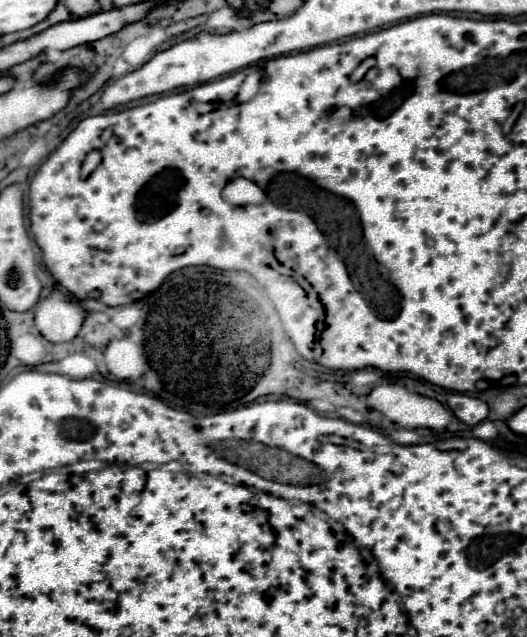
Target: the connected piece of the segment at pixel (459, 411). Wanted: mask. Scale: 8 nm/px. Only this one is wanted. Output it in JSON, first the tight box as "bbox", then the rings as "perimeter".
{"bbox":[447,394,489,426],"perimeter":[[[451,394],[447,398],[447,406],[453,410],[453,414],[461,422],[465,422],[469,426],[483,422],[489,414],[489,406],[485,400],[475,398],[475,396],[467,396],[467,394]]]}

